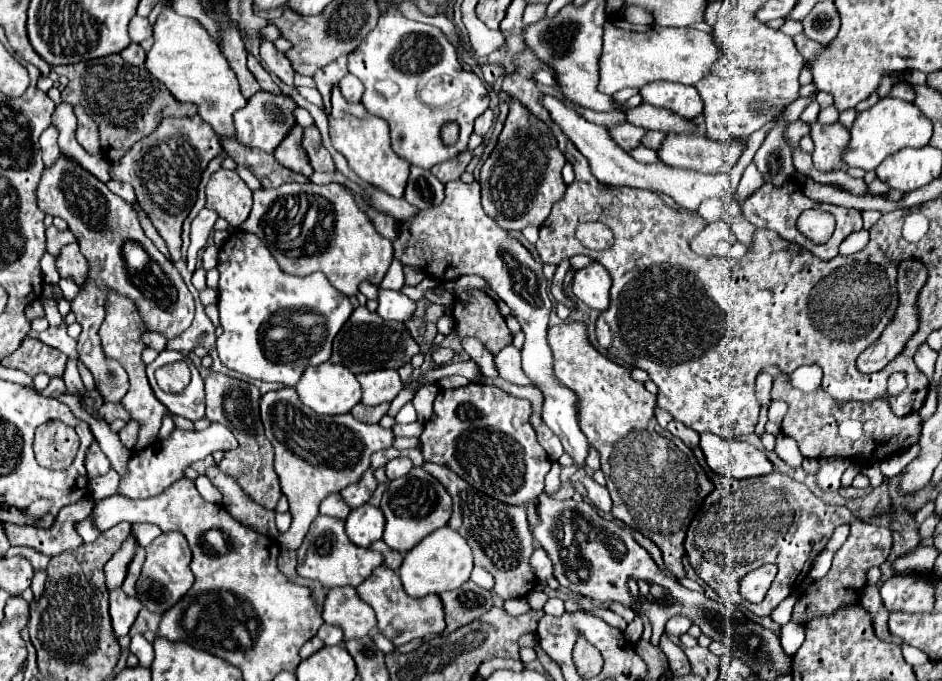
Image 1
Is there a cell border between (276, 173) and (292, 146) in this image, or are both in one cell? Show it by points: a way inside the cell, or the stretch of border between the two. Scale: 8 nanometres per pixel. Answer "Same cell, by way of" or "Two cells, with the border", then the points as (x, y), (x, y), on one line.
Two cells, with the border (273, 154), (278, 159), (278, 162), (282, 164), (282, 166), (289, 168), (290, 170), (292, 170), (292, 172), (297, 172), (309, 177)

